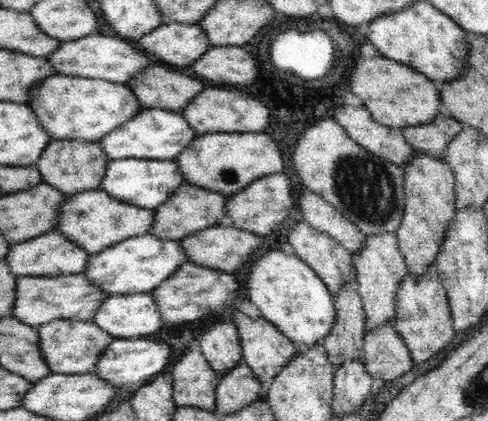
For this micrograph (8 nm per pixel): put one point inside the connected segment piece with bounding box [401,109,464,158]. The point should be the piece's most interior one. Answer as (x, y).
(433, 138)

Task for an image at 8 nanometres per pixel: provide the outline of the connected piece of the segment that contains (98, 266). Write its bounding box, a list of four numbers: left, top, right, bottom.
[82,233,189,295]

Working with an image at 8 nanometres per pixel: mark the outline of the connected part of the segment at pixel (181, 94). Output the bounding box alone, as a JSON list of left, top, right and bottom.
[126,67,204,113]

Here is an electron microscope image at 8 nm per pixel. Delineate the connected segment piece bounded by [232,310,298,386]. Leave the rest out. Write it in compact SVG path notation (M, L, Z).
M235 310L232 312L232 320L242 341L243 360L254 371L259 382L264 386L270 384L281 368L295 355L298 350L296 344L284 337L284 334L264 317L254 320L241 311Z

